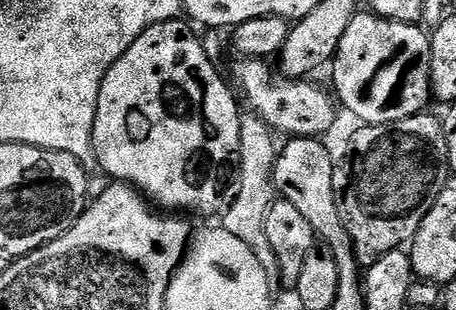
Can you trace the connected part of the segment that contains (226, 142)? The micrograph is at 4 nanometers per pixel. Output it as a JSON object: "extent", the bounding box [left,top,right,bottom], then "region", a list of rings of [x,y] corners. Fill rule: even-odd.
{"extent":[93,18,243,216],"region":[[[178,18],[167,22],[159,22],[155,26],[143,30],[143,34],[139,34],[139,38],[135,38],[135,42],[127,50],[127,54],[123,54],[123,58],[119,58],[119,62],[115,62],[115,66],[111,66],[111,70],[105,72],[99,86],[99,106],[95,110],[93,156],[97,160],[98,169],[104,175],[114,181],[128,184],[131,188],[136,188],[149,201],[150,205],[161,210],[172,210],[177,214],[202,212],[203,215],[209,216],[213,211],[216,210],[217,212],[222,207],[221,191],[224,190],[229,175],[231,177],[234,175],[235,165],[238,163],[240,154],[240,116],[243,108],[235,95],[234,89],[231,87],[230,81],[226,77],[224,80],[217,73],[217,68],[213,65],[208,50],[201,45],[201,40],[193,33],[192,27],[194,28],[192,23]]]}

